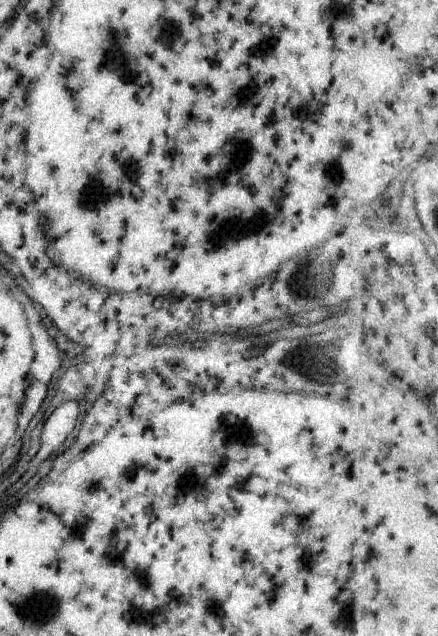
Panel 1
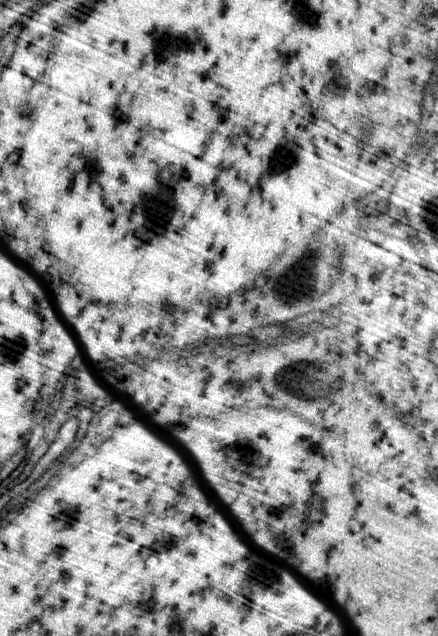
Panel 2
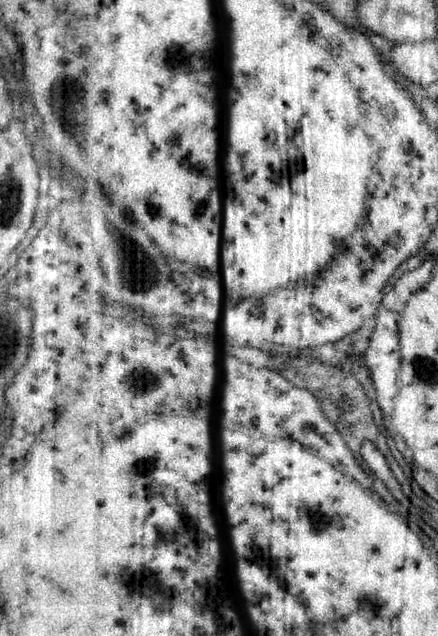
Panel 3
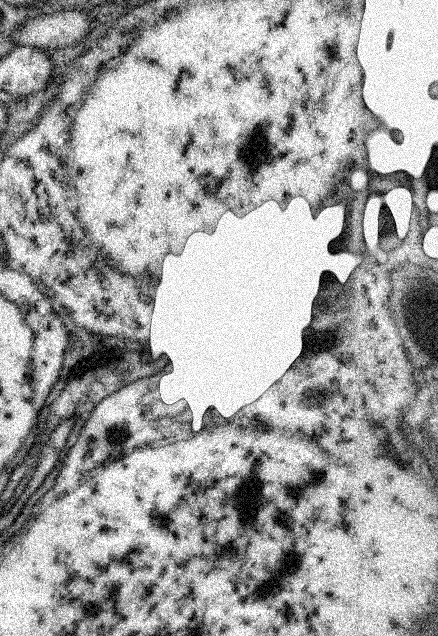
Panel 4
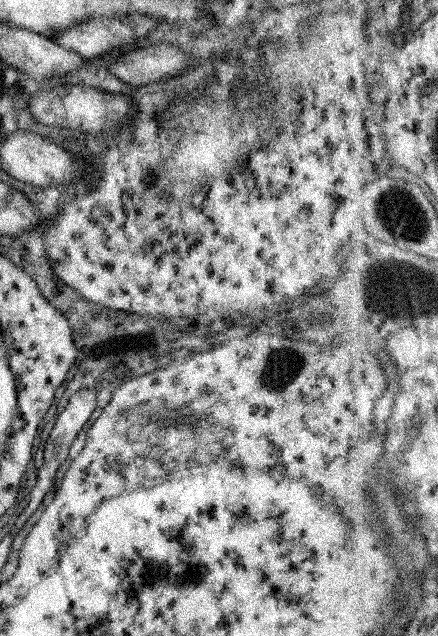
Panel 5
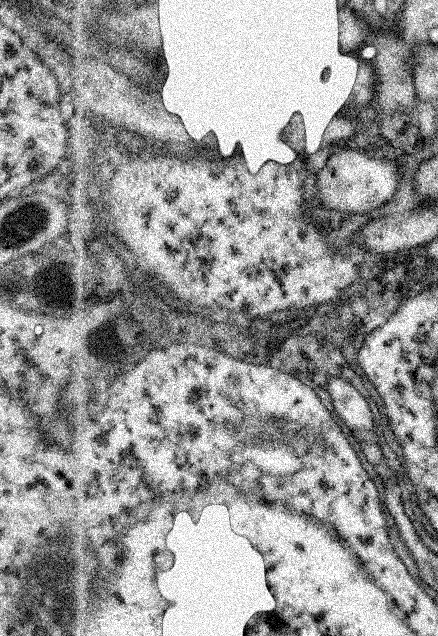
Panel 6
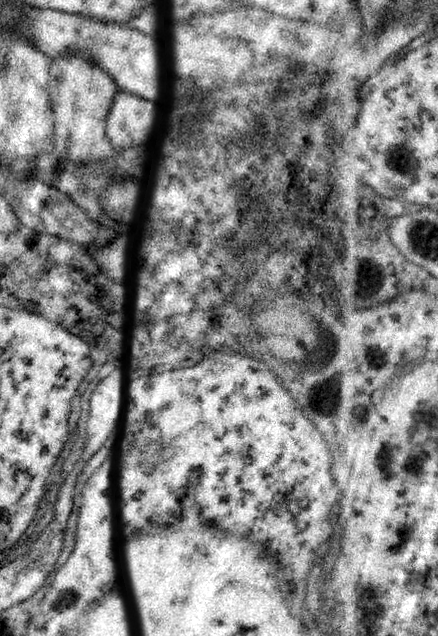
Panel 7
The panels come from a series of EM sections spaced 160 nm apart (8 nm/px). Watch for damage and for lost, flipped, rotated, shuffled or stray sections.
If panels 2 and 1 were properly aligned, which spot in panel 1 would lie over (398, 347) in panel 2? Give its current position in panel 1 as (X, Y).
(406, 340)

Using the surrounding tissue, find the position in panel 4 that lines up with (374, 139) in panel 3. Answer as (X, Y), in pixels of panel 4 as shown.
(47, 138)

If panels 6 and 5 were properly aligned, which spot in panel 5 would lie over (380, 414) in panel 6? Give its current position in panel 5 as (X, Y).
(57, 414)

